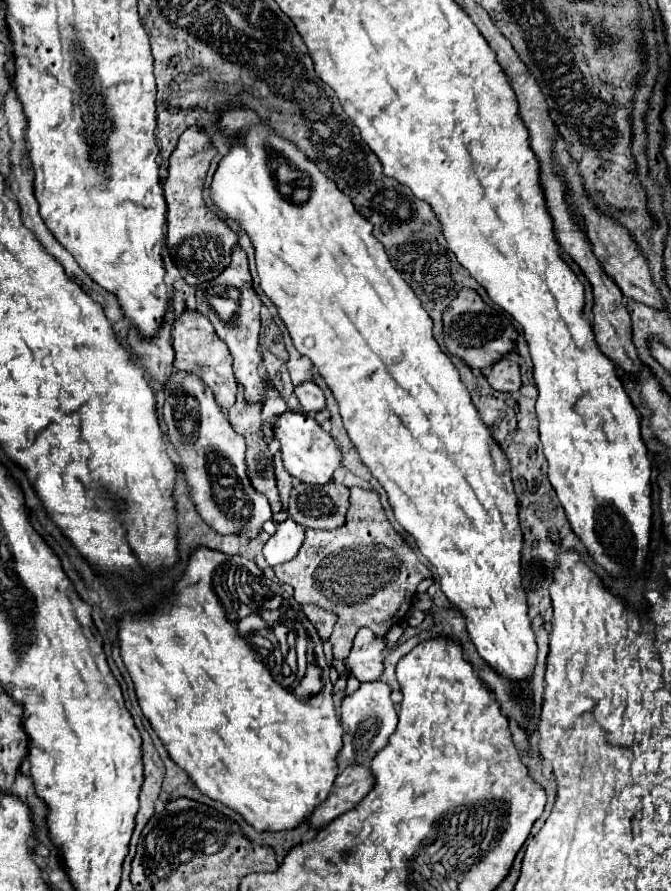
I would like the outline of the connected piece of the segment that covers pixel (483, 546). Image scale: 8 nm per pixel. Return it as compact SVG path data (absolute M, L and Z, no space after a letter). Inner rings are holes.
M240 103L222 105L216 127L220 129L220 133L224 137L228 137L232 141L230 141L228 153L218 163L218 169L216 169L212 185L210 185L212 203L220 211L224 211L230 219L234 219L248 233L248 237L254 245L254 251L256 251L256 271L260 277L262 291L276 305L278 315L284 321L284 325L294 341L294 347L314 363L314 367L318 369L318 373L324 377L326 385L330 387L330 391L340 407L340 417L344 421L348 437L354 443L362 463L370 469L372 477L384 487L384 491L388 495L388 503L392 505L394 517L400 523L400 527L416 539L420 553L436 569L442 593L464 615L466 631L468 631L472 643L476 645L480 657L486 659L504 677L528 679L532 675L532 667L534 667L534 659L536 659L536 639L534 639L534 633L530 627L528 605L526 605L526 595L524 595L522 577L520 577L522 533L518 527L518 503L516 503L516 495L514 495L512 481L510 481L510 467L508 467L506 455L500 451L500 447L492 439L488 427L482 423L476 407L472 405L470 393L464 387L464 383L460 381L454 363L448 359L448 355L436 343L436 339L432 335L430 315L424 311L416 293L408 287L408 283L404 283L400 273L392 267L382 243L374 239L372 223L356 211L356 207L352 205L348 195L344 195L336 187L336 183L332 183L332 179L328 179L316 167L316 163L312 159L308 159L308 155L304 155L304 151L300 151L298 147L292 147L292 143L288 143L270 125L266 125L254 109L240 105Z

